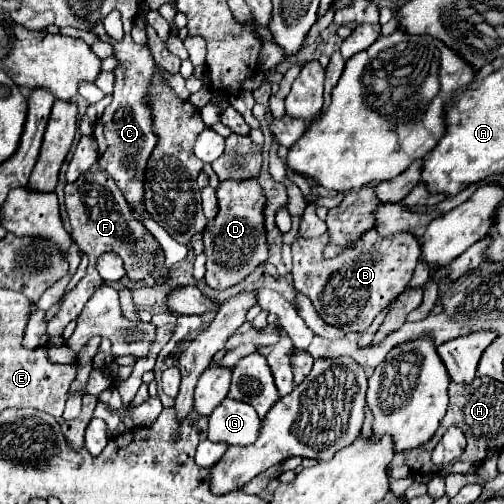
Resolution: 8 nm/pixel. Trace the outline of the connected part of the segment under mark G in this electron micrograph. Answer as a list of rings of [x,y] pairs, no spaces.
[[[225,398],[209,416],[207,438],[227,446],[249,446],[257,440],[261,420],[253,406]]]

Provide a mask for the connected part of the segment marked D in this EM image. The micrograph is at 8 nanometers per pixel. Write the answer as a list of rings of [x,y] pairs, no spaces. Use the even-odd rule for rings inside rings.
[[[257,178],[249,180],[225,180],[217,186],[219,212],[203,232],[203,252],[207,256],[205,282],[211,288],[225,290],[245,280],[257,266],[269,258],[269,246],[265,236],[265,194]]]

